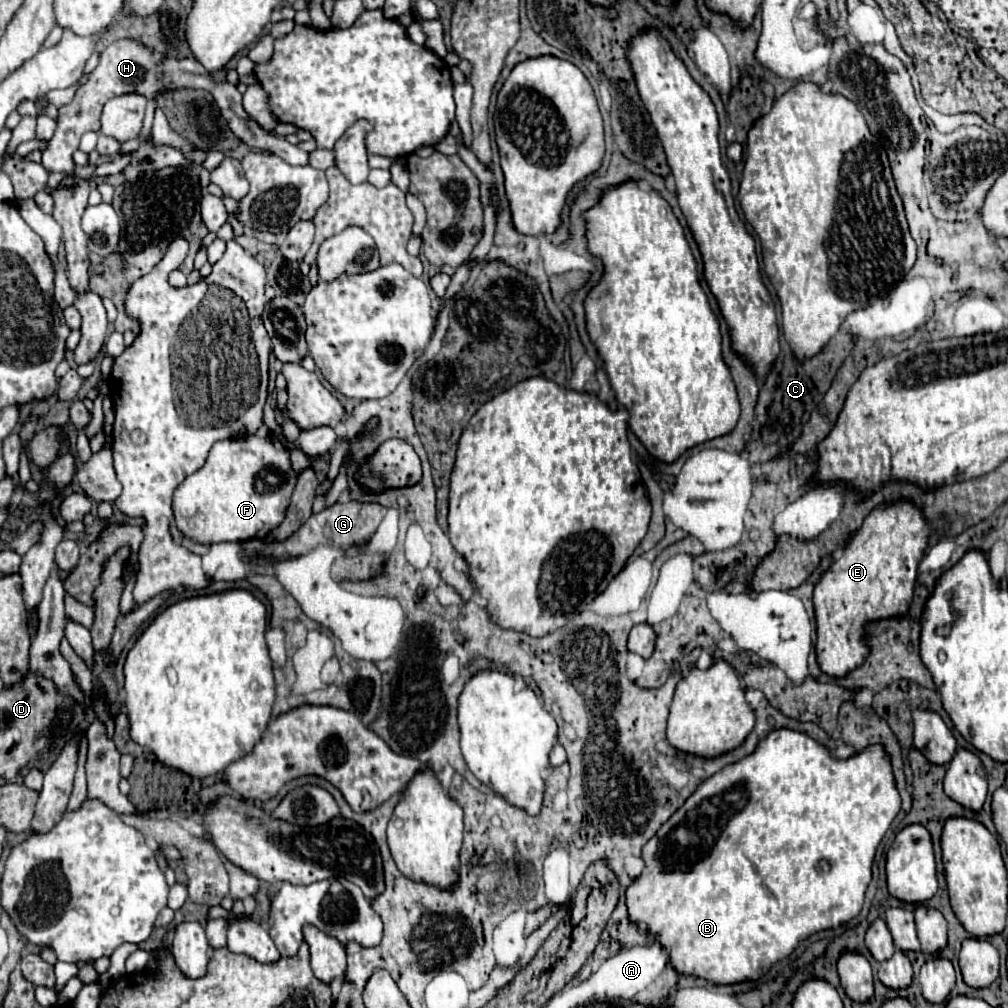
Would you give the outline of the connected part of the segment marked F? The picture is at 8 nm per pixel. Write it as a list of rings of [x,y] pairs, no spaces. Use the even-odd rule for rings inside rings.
[[[256,434],[220,440],[212,446],[206,464],[194,474],[190,474],[174,492],[172,510],[176,516],[176,526],[194,542],[202,542],[202,544],[266,538],[274,528],[282,524],[286,510],[290,506],[296,480],[298,474],[292,468],[290,450],[286,446],[278,446],[270,438],[260,438]]]

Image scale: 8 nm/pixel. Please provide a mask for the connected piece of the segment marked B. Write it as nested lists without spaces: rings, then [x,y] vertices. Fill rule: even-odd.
[[[792,728],[772,730],[768,732],[766,738],[758,742],[756,750],[750,756],[744,756],[742,760],[728,764],[726,768],[704,780],[696,788],[696,792],[676,810],[676,814],[672,814],[668,822],[660,826],[656,836],[652,836],[646,842],[642,850],[644,870],[626,890],[628,914],[630,918],[634,918],[634,922],[644,922],[650,932],[658,934],[658,940],[662,942],[662,946],[666,946],[670,954],[670,964],[680,974],[706,978],[708,982],[714,984],[736,984],[744,980],[758,980],[774,962],[790,956],[800,940],[808,938],[818,930],[838,926],[858,916],[864,904],[866,888],[872,880],[872,864],[876,848],[884,838],[886,830],[890,828],[892,820],[896,818],[900,804],[902,798],[896,788],[892,760],[882,744],[870,744],[864,750],[856,752],[854,756],[840,760],[832,756],[832,752],[824,744],[820,744],[818,740],[810,738],[804,732]]]

